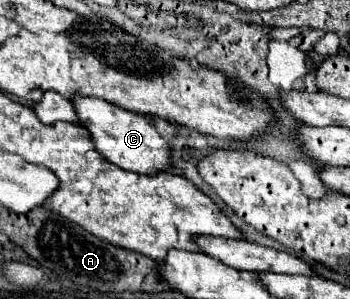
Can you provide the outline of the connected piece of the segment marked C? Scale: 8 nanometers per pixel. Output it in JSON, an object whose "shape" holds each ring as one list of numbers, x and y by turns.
{"shape":[[75,97,73,105,81,117,81,125,89,129,93,143,97,145,97,151,121,169,155,175,161,171,169,171,173,167,171,145,157,133,155,125,147,121,147,117,137,115,133,111,125,111,123,107,117,107,97,97]]}

